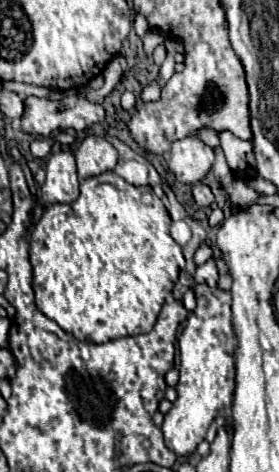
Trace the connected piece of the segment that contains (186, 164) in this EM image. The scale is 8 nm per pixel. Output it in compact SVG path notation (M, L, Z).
M198 137L174 141L168 153L168 167L180 183L196 183L206 177L214 163L214 151Z

